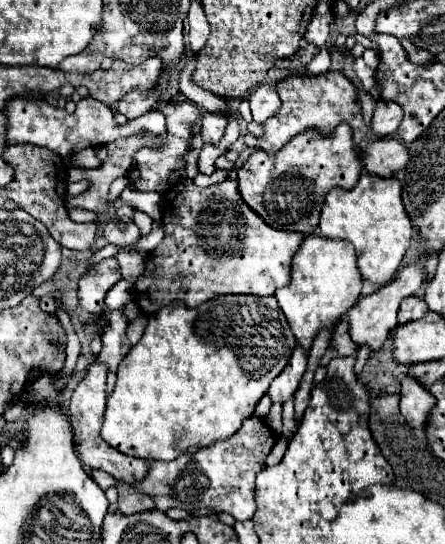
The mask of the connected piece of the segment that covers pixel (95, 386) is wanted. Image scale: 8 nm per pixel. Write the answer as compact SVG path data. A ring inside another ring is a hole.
M94 361L88 367L86 377L78 383L78 387L72 393L72 403L70 403L70 423L72 423L72 431L74 431L74 447L76 453L80 457L80 461L84 463L84 467L88 469L100 469L110 473L114 479L118 481L126 481L130 485L142 481L148 473L148 465L142 459L136 457L128 457L120 451L116 451L114 447L110 447L108 443L104 443L100 439L100 427L104 421L104 407L106 407L106 365Z

